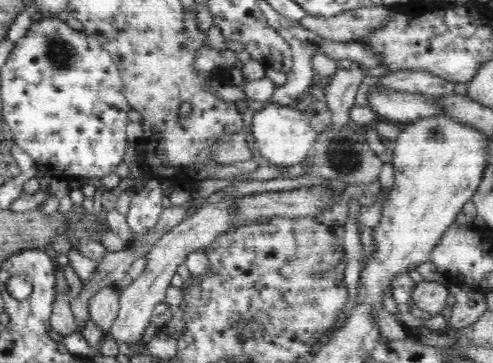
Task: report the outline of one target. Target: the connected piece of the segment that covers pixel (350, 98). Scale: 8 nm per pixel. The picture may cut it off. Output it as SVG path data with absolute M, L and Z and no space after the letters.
M358 64L347 70L338 68L331 76L331 81L325 86L324 102L328 104L333 115L332 127L342 129L351 122L351 107L358 93L358 87L368 71Z

